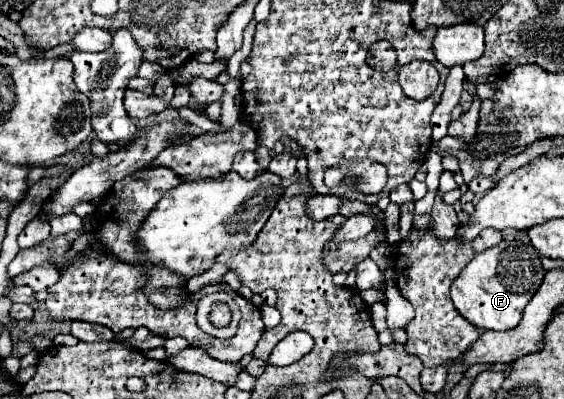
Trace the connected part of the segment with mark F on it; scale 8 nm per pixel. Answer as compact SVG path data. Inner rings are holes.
M501 240L499 246L475 256L451 284L451 300L459 314L483 330L511 330L521 322L523 310L545 278L539 252L519 240Z

